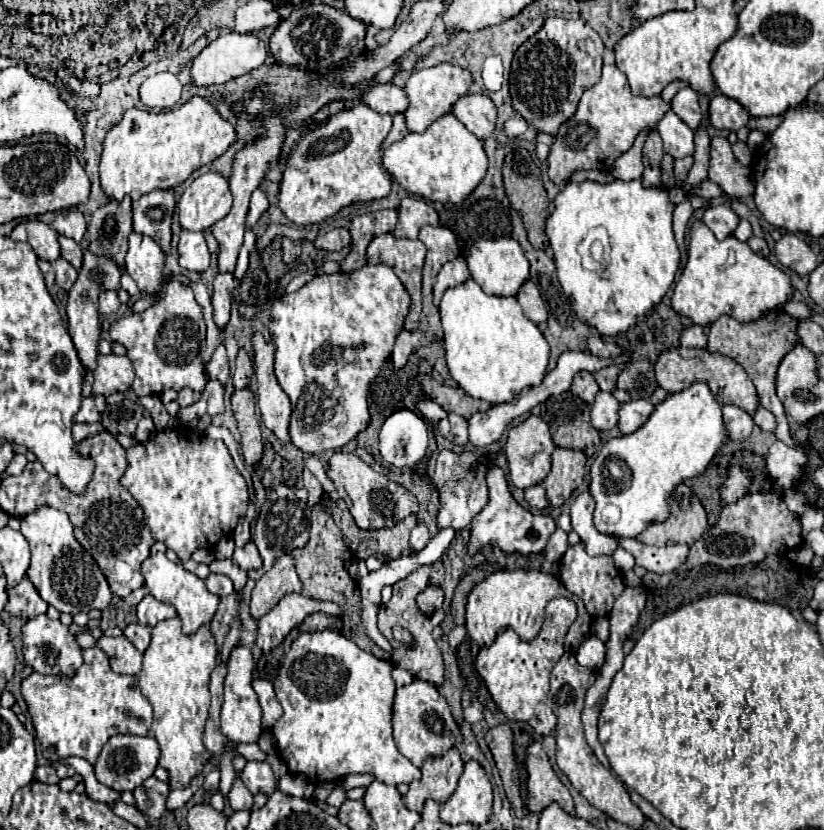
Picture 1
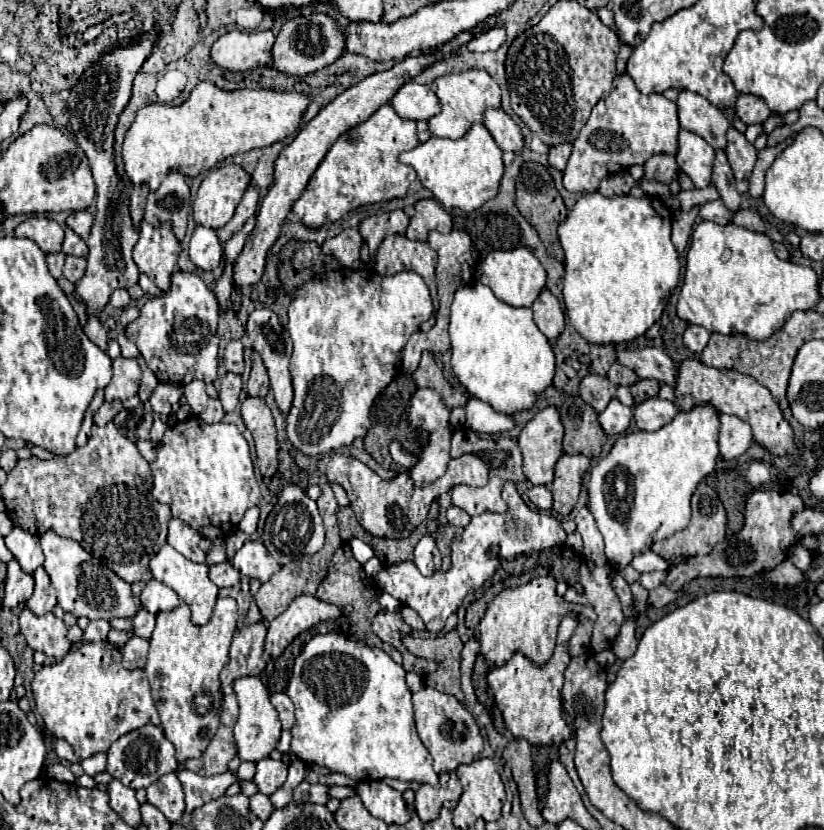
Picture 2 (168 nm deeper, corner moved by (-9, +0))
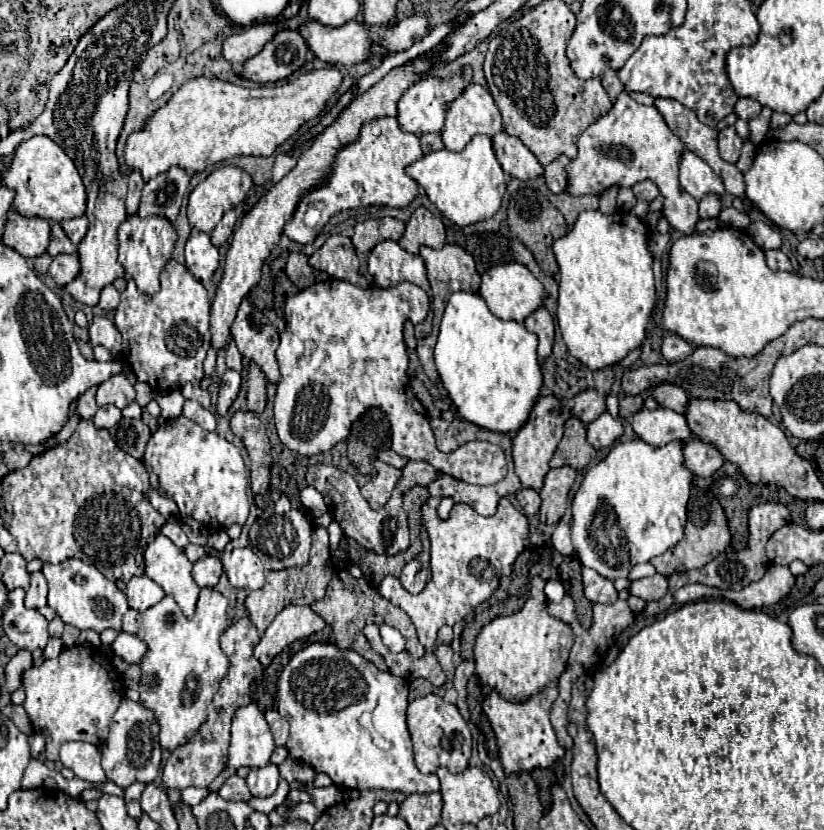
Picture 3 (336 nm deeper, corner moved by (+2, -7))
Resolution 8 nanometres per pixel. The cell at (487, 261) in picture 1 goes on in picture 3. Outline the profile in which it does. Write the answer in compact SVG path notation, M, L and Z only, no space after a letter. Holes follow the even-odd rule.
M506 263L506 265L496 265L490 271L482 275L482 285L480 285L480 295L486 301L488 309L492 315L498 319L512 319L522 323L528 315L532 315L538 307L542 307L542 295L544 287L542 283L530 273L528 267L520 263Z

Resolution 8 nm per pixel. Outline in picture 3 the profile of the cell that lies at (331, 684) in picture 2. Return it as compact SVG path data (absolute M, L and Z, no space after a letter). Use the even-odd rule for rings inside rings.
M312 643L296 653L278 679L278 713L290 723L290 757L330 775L340 789L384 789L412 793L434 793L440 789L436 773L422 775L414 763L412 741L406 727L408 685L402 677L380 671L352 649L338 649L332 643Z

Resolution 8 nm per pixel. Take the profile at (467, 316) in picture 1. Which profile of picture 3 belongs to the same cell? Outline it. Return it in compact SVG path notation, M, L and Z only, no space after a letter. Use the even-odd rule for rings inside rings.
M452 293L434 347L440 381L458 413L484 429L514 433L528 421L542 387L542 371L536 357L538 337L522 323L494 317L478 293Z

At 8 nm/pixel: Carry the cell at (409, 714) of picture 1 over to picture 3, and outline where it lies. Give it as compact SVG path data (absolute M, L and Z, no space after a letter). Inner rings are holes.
M426 695L426 697L414 699L408 705L408 729L414 743L416 767L422 773L434 773L440 765L448 767L452 773L462 773L468 767L472 737L470 737L470 727L460 715L456 705L446 703L438 695Z

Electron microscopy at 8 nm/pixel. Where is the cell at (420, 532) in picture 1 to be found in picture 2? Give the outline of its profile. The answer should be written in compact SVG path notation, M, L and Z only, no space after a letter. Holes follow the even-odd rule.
M425 534L415 546L415 564L423 576L431 576L441 568L441 554L437 550L435 538Z

